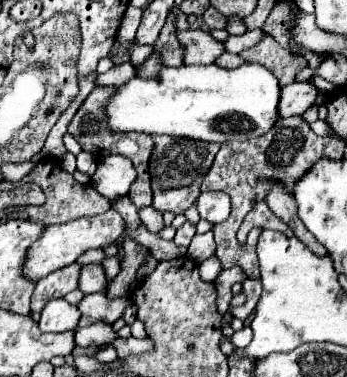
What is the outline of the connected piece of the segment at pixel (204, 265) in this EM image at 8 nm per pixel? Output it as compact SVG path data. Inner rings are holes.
M210 257L208 261L202 261L200 265L198 265L198 271L200 271L200 277L204 279L204 281L214 281L218 275L220 275L220 271L222 271L222 265L220 265L220 261L216 259L216 257Z

